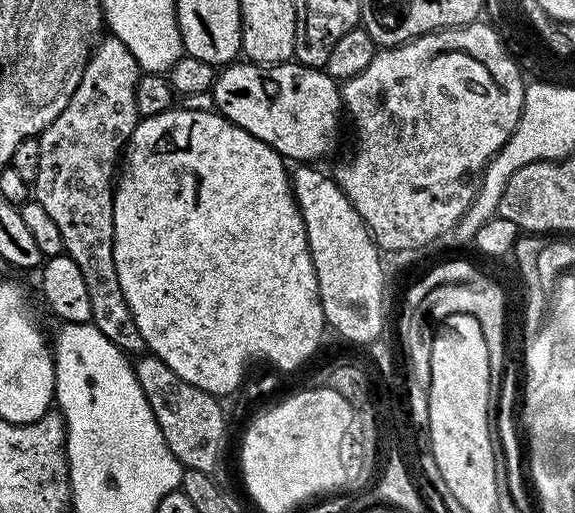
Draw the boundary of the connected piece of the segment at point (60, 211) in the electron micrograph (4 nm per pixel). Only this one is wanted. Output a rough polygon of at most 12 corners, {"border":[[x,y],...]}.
{"border":[[92,46],[39,134],[35,200],[91,295],[91,324],[146,348],[113,258],[113,164],[143,70]]}

